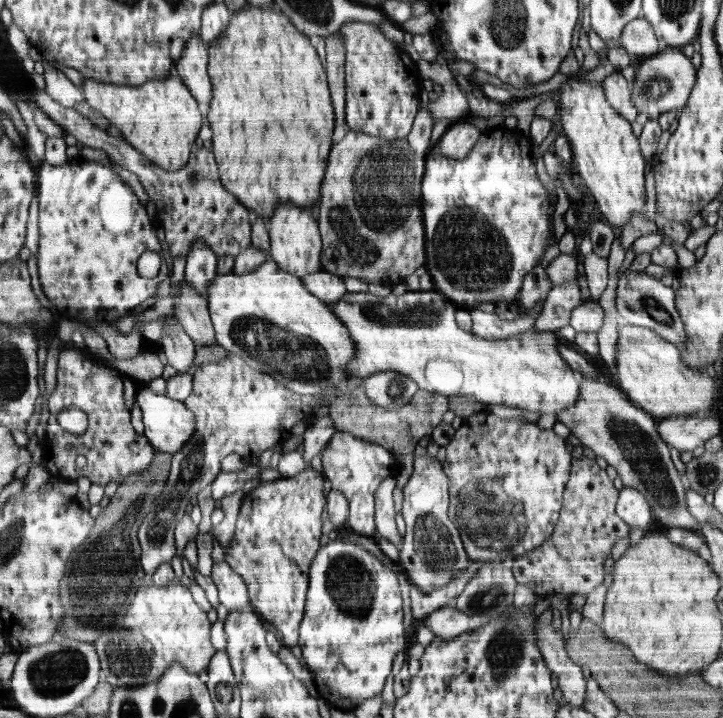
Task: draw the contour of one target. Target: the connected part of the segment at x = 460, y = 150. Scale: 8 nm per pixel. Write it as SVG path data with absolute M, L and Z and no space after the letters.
M461 126L454 131L447 129L446 133L437 140L438 147L444 155L454 159L462 159L470 154L474 146L477 146L478 139L481 138L482 131Z

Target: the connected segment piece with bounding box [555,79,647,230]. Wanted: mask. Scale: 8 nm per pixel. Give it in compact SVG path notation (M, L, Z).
M570 79L565 81L560 89L560 96L556 105L558 106L558 118L555 121L561 126L563 135L568 138L573 154L573 166L571 172L574 176L581 176L586 183L586 188L596 199L601 211L601 216L606 217L609 224L616 230L621 230L630 222L630 216L642 214L646 216L647 192L645 188L644 168L645 155L641 151L641 143L634 136L631 123L618 114L607 102L601 83L591 86L586 82Z

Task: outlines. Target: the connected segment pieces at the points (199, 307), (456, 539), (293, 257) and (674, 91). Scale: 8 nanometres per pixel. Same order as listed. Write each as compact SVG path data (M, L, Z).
M184 278L180 284L180 296L176 298L173 316L195 344L212 346L216 344L216 333L208 312L208 300L194 290Z
M428 454L414 456L413 473L402 489L401 511L406 522L406 534L398 564L411 584L420 592L429 594L459 578L469 568L471 560L465 552L461 533L449 517L449 476L446 476L444 465L438 458Z
M289 201L282 202L278 204L277 211L266 221L270 239L270 256L283 270L297 277L323 271L321 264L324 245L320 224L314 219L311 211L307 212L304 208L298 208Z
M671 49L640 60L635 66L634 82L630 85L630 101L638 114L657 120L661 115L678 109L681 111L685 107L697 81L696 70L690 60L681 50Z

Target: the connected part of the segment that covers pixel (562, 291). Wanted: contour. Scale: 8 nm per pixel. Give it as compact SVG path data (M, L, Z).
M578 284L552 285L542 309L540 317L533 324L535 334L557 332L570 324L570 314L574 308L586 303L586 301L598 301L594 298L584 299Z

